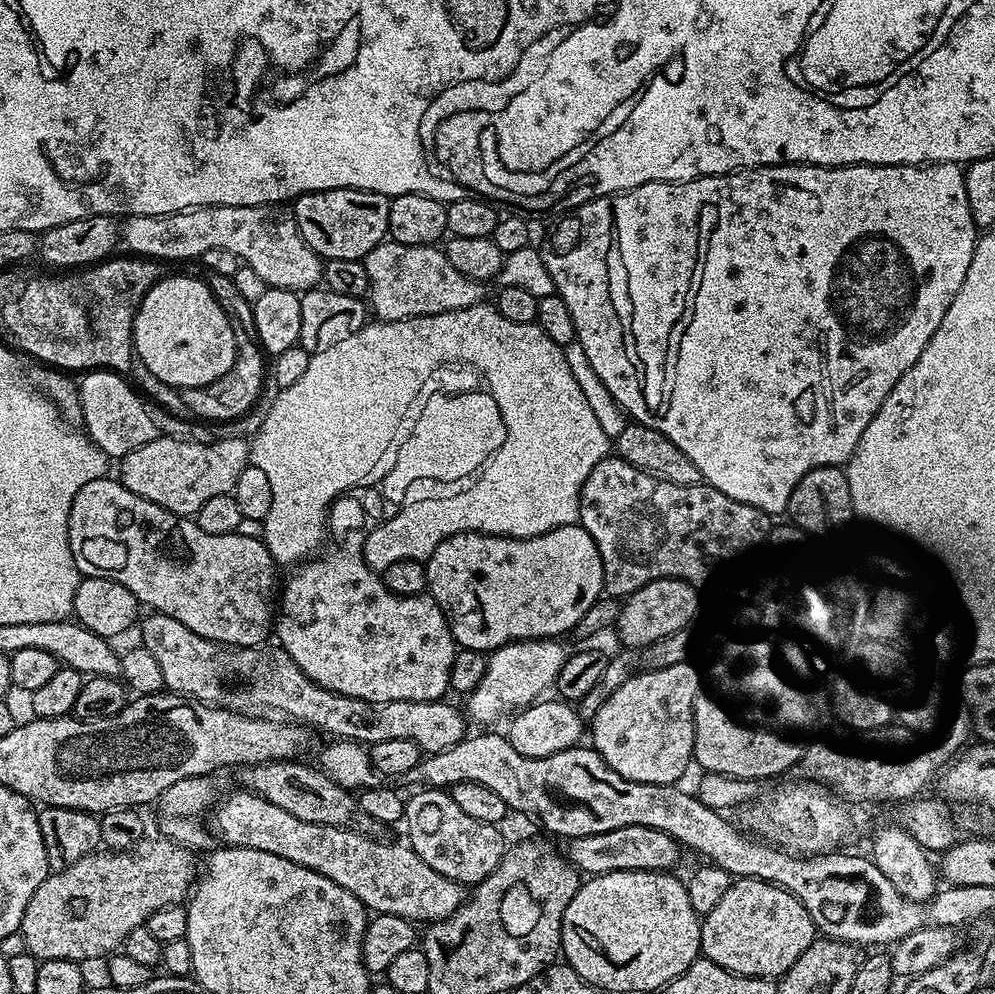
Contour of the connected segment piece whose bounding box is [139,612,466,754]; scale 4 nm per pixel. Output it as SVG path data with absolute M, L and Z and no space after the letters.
M152 612L148 614L148 617L141 619L140 632L142 634L142 640L140 640L141 645L148 650L150 654L154 654L155 660L158 662L158 666L162 670L162 678L164 679L164 686L167 691L175 692L178 696L188 696L192 700L201 700L203 704L213 704L216 708L231 708L235 709L236 704L236 676L238 679L244 683L244 700L249 704L249 709L252 710L268 710L264 708L273 708L273 713L279 714L281 717L287 718L289 721L303 724L305 728L310 728L315 730L317 733L325 732L328 738L339 738L342 740L356 740L359 744L365 746L371 746L377 744L378 742L390 742L391 740L397 740L398 738L406 738L410 742L414 742L420 747L421 753L431 754L433 752L441 752L447 748L453 748L457 742L463 740L466 735L466 729L464 729L464 720L466 721L466 716L463 711L460 712L452 704L444 704L443 699L438 700L427 700L426 702L366 702L362 698L350 698L346 694L338 694L337 692L331 692L326 690L322 686L315 684L310 678L306 678L306 674L302 674L300 667L294 662L294 658L290 658L290 654L286 654L286 650L279 646L273 646L273 648L268 648L269 646L261 646L259 648L233 648L231 646L225 646L222 644L216 644L213 640L207 640L202 638L202 634L194 634L194 630L188 629L187 626L182 626L182 622L176 621L174 618L170 618L166 614L161 612Z

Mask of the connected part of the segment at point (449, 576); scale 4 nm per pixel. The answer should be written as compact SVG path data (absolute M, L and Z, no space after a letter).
M579 523L558 526L541 536L531 536L521 540L509 536L487 536L484 532L454 534L439 544L434 554L428 557L426 567L428 570L427 595L431 596L436 601L436 605L444 611L444 617L457 645L460 648L469 648L485 654L491 654L497 648L513 644L515 640L546 640L563 637L563 632L571 633L582 618L582 614L586 614L586 610L590 610L590 606L594 606L594 602L600 599L604 592L604 571L602 570L602 558L598 554L598 546L594 546L594 538L590 538L590 534L585 528L580 527Z

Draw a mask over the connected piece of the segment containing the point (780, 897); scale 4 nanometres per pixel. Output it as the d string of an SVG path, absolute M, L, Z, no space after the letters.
M733 879L718 906L706 913L700 922L703 959L739 976L785 976L817 938L806 906L802 906L794 894L761 880Z

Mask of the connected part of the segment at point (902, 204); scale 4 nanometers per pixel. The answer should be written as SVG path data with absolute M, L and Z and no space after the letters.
M770 164L758 168L750 168L738 172L730 172L726 176L699 176L696 180L681 180L669 182L666 180L651 180L628 192L615 192L612 196L599 196L597 200L588 200L585 204L579 204L567 214L561 215L560 220L552 228L552 233L544 240L544 245L539 245L538 251L542 262L546 262L546 270L550 270L550 278L554 282L556 292L566 302L566 310L570 310L570 318L574 318L576 327L575 343L586 350L586 358L590 358L590 366L594 366L594 374L602 378L606 390L619 402L621 408L635 423L645 424L654 430L658 430L694 466L698 466L700 479L705 484L722 490L722 494L730 494L740 502L746 502L759 508L765 514L771 512L784 512L788 506L788 499L798 484L801 477L810 469L818 465L834 464L847 465L848 459L854 454L854 446L858 446L858 438L862 438L862 430L870 426L870 418L878 414L882 402L894 390L898 378L918 362L918 354L926 350L934 330L938 330L938 322L942 322L942 314L954 302L954 294L966 282L966 270L970 270L970 258L974 258L978 229L970 212L970 202L966 196L966 182L964 181L965 169L959 164L846 164L842 168L820 168L817 164Z

